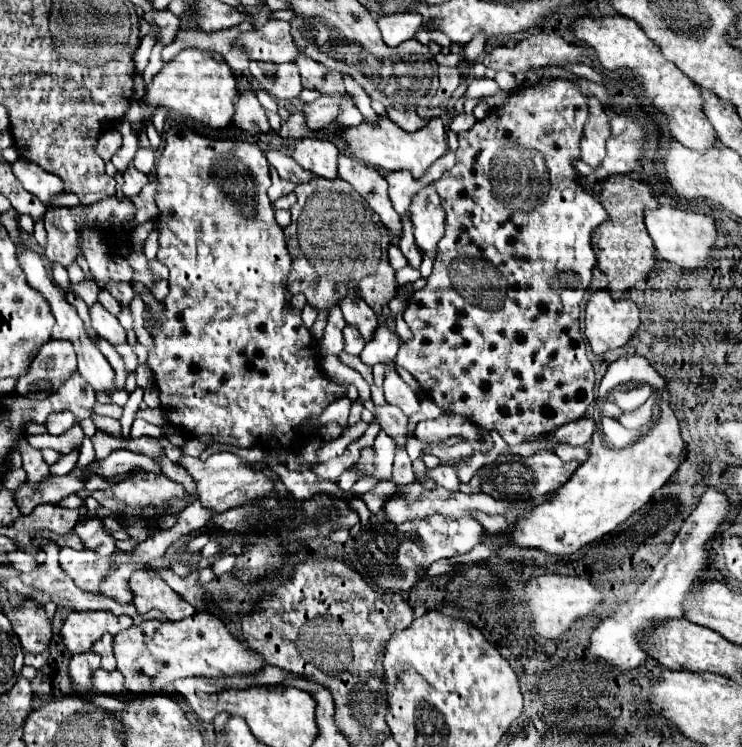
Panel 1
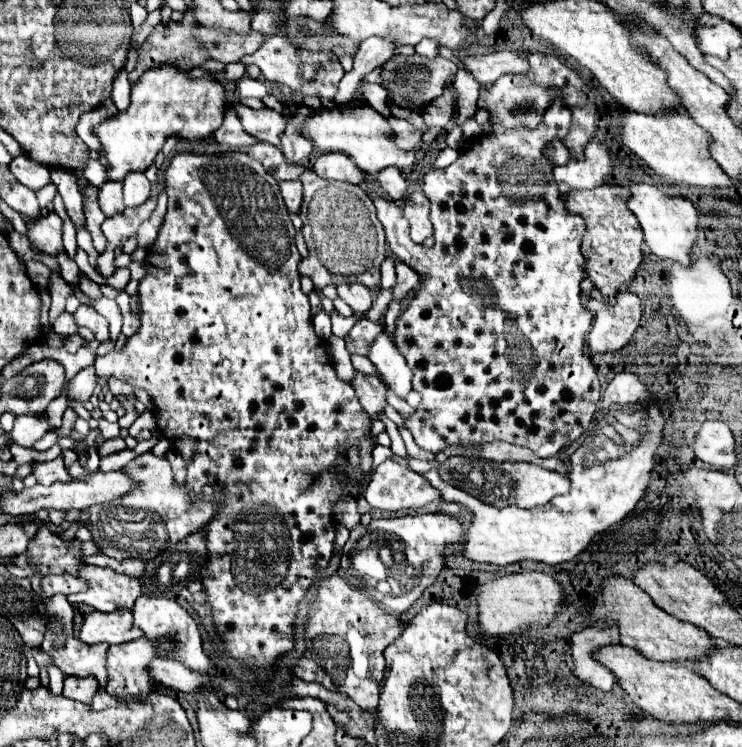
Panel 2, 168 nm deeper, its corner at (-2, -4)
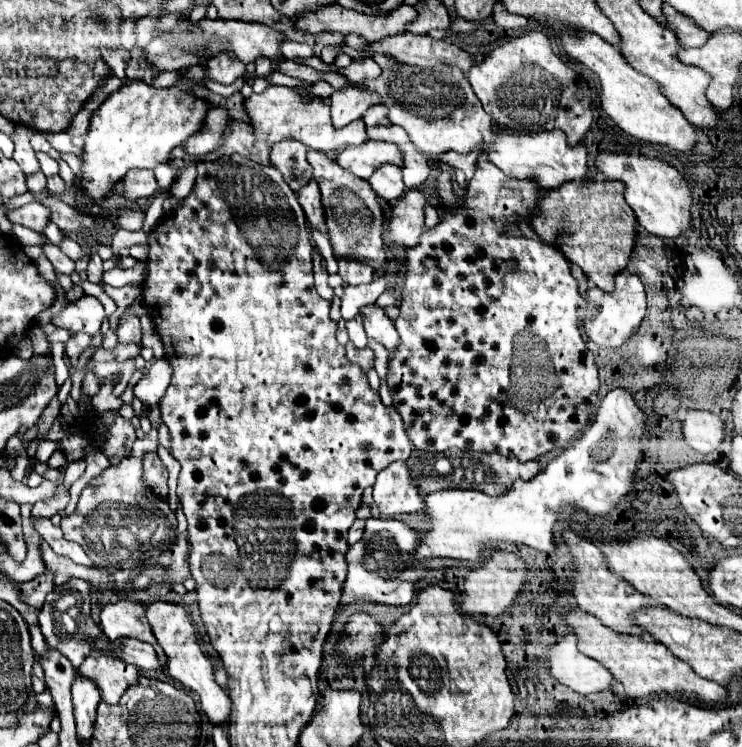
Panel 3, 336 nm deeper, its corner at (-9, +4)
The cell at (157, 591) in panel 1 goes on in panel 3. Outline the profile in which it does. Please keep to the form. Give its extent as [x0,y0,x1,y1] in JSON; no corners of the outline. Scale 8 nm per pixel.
[146,600,230,730]

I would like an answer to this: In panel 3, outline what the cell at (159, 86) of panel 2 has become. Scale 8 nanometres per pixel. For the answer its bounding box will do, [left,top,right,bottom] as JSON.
[78,80,208,204]

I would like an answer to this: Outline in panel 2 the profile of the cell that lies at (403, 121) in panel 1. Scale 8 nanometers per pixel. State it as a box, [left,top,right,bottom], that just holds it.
[365,84,391,116]

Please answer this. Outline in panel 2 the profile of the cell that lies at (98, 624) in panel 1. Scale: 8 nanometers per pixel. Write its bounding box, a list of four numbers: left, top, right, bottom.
[79,610,143,644]

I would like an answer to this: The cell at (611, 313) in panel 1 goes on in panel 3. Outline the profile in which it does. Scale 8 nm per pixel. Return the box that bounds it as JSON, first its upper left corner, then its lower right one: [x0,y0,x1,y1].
[584,272,646,348]

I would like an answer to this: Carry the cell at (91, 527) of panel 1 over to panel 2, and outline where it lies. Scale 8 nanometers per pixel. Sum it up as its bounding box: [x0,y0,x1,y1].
[9,528,81,578]

